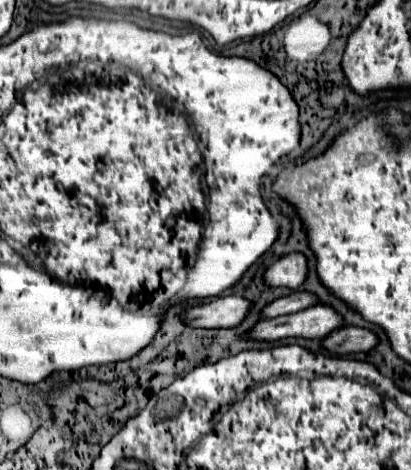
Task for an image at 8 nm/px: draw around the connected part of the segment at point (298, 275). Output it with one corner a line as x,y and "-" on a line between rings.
299,252
283,254
279,260
267,266
263,282
269,288
289,288
297,290
307,276
307,260

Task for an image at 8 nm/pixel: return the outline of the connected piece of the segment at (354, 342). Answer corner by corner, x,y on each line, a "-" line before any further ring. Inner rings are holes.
339,328
329,332
321,340
321,348
331,354
355,354
355,352
367,352
377,344
377,336
371,330
365,328

